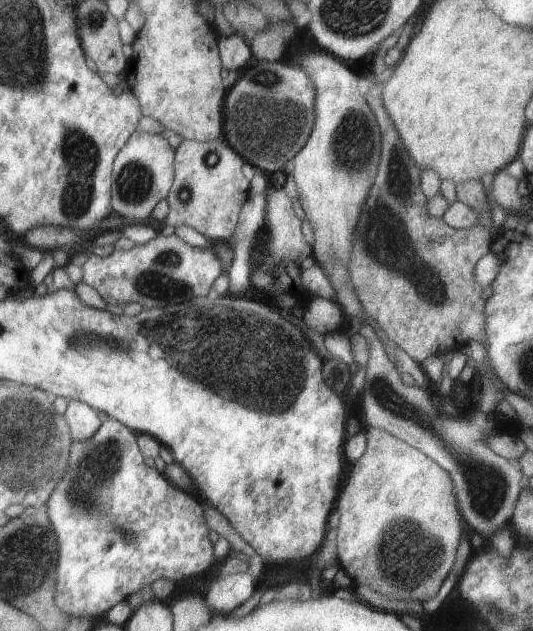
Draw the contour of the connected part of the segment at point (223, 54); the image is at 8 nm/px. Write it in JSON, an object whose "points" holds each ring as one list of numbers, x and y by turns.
{"points":[[232,34,228,37,218,36,217,50,221,58,221,66,226,70,242,73,249,67,252,53,250,43,241,34]]}

